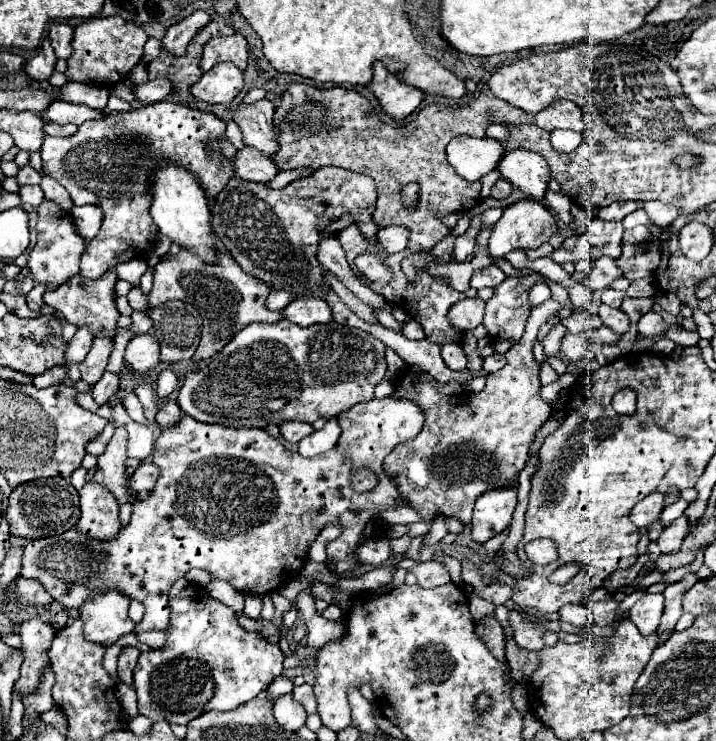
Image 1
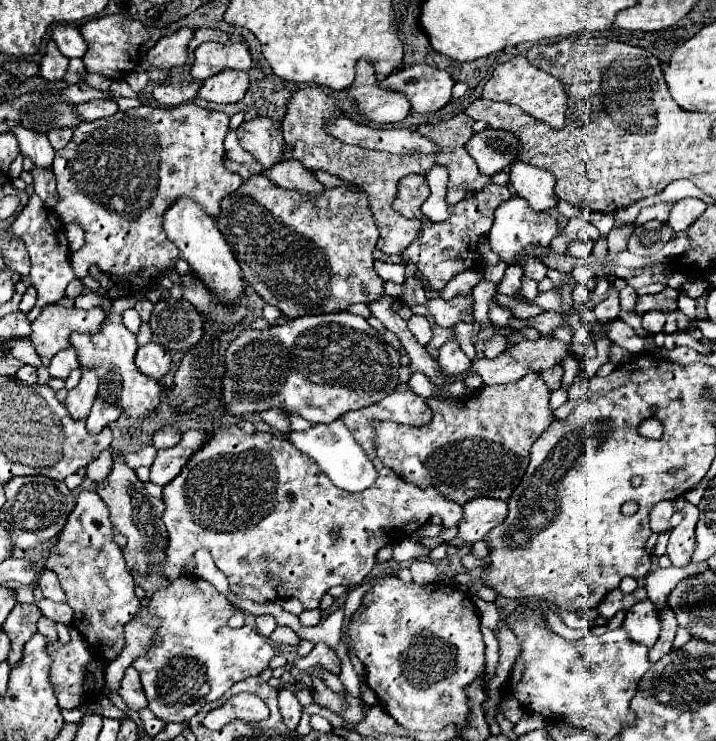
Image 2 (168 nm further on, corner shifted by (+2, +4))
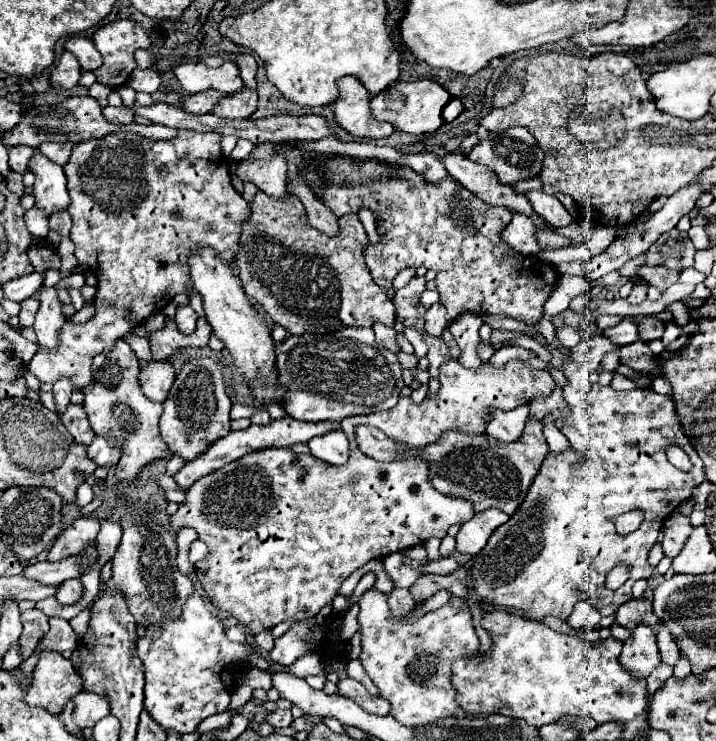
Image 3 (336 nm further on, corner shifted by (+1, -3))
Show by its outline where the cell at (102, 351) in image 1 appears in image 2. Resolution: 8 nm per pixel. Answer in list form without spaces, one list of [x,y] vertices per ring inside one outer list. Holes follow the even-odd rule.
[[[82,372],[82,378],[78,382],[78,386],[74,386],[64,402],[64,406],[68,408],[72,418],[86,418],[92,406],[92,400],[96,398],[98,392],[98,376],[96,372]]]

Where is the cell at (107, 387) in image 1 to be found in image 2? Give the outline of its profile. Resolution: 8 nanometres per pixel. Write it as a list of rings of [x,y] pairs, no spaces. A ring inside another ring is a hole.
[[[98,396],[98,398],[94,400],[94,404],[92,404],[90,416],[88,416],[88,420],[86,420],[88,432],[92,432],[92,434],[100,432],[100,428],[110,426],[112,422],[116,422],[120,414],[122,414],[120,406],[116,406],[116,404],[112,404],[112,402],[108,402],[108,400],[104,400],[104,398]]]

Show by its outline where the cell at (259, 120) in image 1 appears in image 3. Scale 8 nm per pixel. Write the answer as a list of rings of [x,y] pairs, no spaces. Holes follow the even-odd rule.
[[[275,155],[267,163],[241,163],[237,177],[247,183],[255,183],[259,191],[273,199],[285,199],[287,193],[287,163],[281,155]]]

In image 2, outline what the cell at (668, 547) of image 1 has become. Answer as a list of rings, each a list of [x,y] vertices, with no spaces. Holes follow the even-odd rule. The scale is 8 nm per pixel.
[[[686,498],[674,500],[674,508],[682,512],[682,522],[672,528],[668,540],[668,556],[674,566],[686,566],[690,562],[690,554],[694,550],[694,526],[698,520],[698,508],[692,506]]]

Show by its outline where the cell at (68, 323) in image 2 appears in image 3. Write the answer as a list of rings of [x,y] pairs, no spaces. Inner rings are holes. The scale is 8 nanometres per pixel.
[[[183,129],[173,141],[149,141],[133,133],[89,139],[89,143],[77,143],[73,147],[71,159],[63,169],[71,195],[69,215],[73,219],[71,241],[75,243],[75,257],[81,265],[91,267],[99,281],[93,299],[95,315],[79,325],[67,320],[61,329],[61,347],[57,351],[35,353],[27,369],[41,383],[55,383],[67,377],[71,379],[73,391],[81,391],[93,381],[91,365],[95,355],[109,353],[117,339],[133,333],[135,327],[149,315],[161,311],[175,295],[189,295],[193,285],[187,259],[197,247],[211,247],[223,263],[235,265],[241,225],[249,221],[251,207],[231,185],[229,163],[221,153],[219,133]]]

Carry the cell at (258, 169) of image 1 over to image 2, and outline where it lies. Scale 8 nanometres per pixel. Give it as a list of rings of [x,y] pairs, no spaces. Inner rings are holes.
[[[282,160],[282,162],[262,170],[262,174],[280,188],[296,188],[304,194],[316,194],[322,188],[322,184],[314,180],[314,176],[308,168],[304,168],[300,162],[292,162],[292,160]]]

